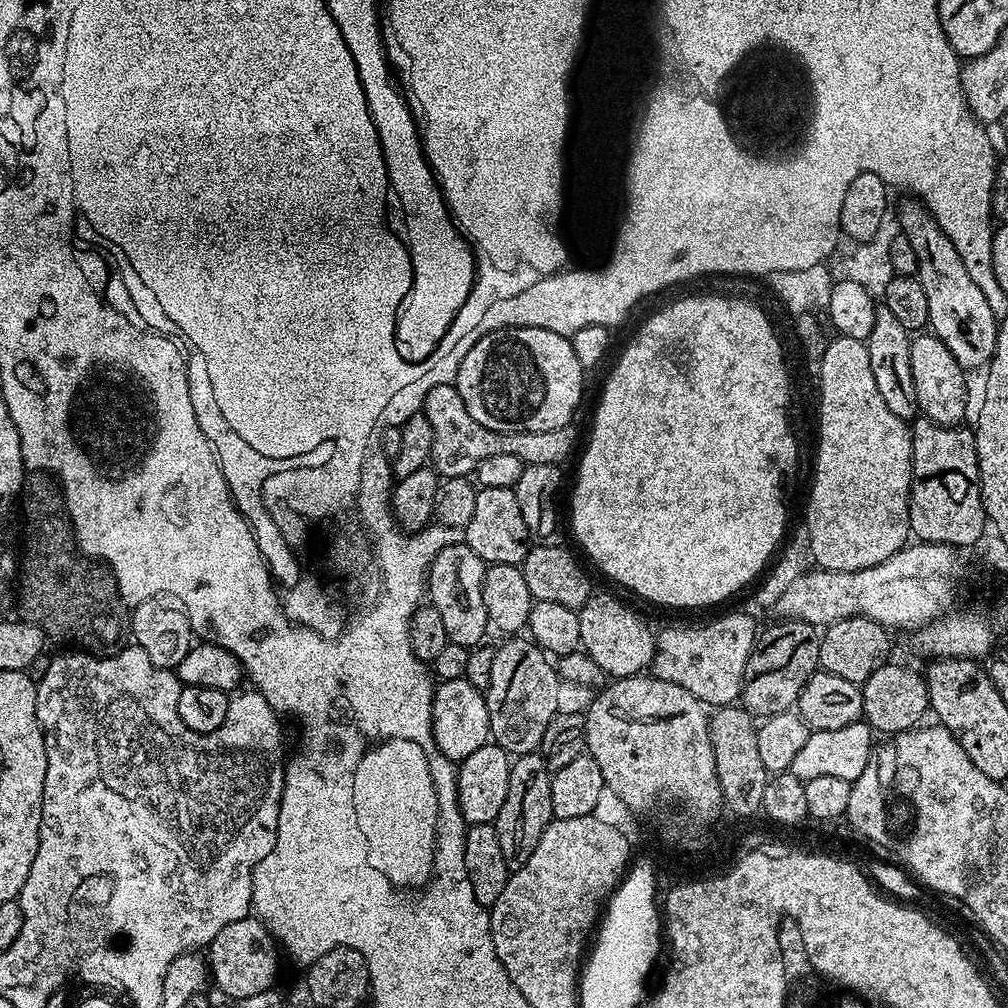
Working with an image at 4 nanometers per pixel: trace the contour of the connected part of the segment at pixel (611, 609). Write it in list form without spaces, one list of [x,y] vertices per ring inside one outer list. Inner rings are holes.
[[[593,594],[579,608],[580,647],[609,677],[639,676],[651,665],[656,652],[654,632],[651,632],[626,605],[612,596]]]

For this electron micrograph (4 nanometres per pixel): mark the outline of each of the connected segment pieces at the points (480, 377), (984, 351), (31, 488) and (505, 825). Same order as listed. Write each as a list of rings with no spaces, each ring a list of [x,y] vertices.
[[[499,328],[493,332],[485,332],[482,338],[478,338],[478,342],[474,342],[474,346],[470,346],[470,354],[462,358],[462,366],[456,375],[455,385],[458,394],[462,394],[462,402],[470,418],[474,418],[474,422],[495,432],[541,432],[542,430],[566,428],[573,423],[572,415],[575,414],[576,407],[579,406],[580,399],[584,396],[584,376],[586,376],[586,370],[580,365],[578,358],[574,358],[574,346],[569,337],[554,334],[554,330],[542,330],[541,328]]]
[[[904,198],[901,202],[899,231],[914,250],[915,277],[920,281],[922,294],[926,294],[927,327],[931,335],[937,336],[946,346],[946,350],[950,350],[950,354],[958,358],[958,366],[965,370],[983,369],[996,349],[998,327],[998,318],[990,310],[986,296],[982,294],[982,290],[978,290],[974,278],[966,274],[966,266],[958,250],[954,250],[950,238],[946,238],[938,222],[919,200]]]
[[[29,471],[25,475],[24,485],[20,487],[18,508],[21,513],[24,511],[28,519],[28,549],[25,552],[23,549],[18,560],[19,615],[28,623],[39,626],[49,641],[61,640],[64,646],[89,654],[108,654],[123,645],[124,634],[126,638],[126,605],[116,589],[116,580],[111,571],[103,563],[81,552],[59,483],[49,473]]]
[[[538,752],[523,754],[511,761],[506,799],[494,822],[498,846],[504,860],[511,867],[517,868],[524,864],[527,858],[530,858],[538,838],[544,833],[545,826],[554,818],[550,806],[551,785],[551,773],[545,765],[543,756]]]

